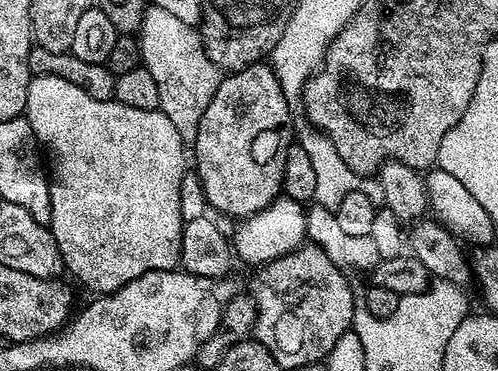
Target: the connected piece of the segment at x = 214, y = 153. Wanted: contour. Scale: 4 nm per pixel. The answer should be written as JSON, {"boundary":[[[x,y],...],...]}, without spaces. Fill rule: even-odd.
{"boundary":[[[259,62],[253,64],[239,72],[229,73],[229,75],[222,80],[216,90],[216,94],[212,98],[212,102],[208,102],[208,110],[204,110],[204,118],[200,118],[200,130],[196,134],[196,142],[192,145],[192,164],[197,171],[200,182],[204,186],[206,203],[213,211],[215,208],[216,211],[223,212],[226,216],[245,218],[256,214],[260,210],[264,210],[273,200],[278,199],[282,192],[284,162],[288,158],[288,150],[296,136],[296,125],[294,126],[294,120],[290,117],[290,110],[292,110],[292,104],[286,100],[284,90],[281,89],[280,82],[277,81],[276,74],[273,72],[269,63]]]}

